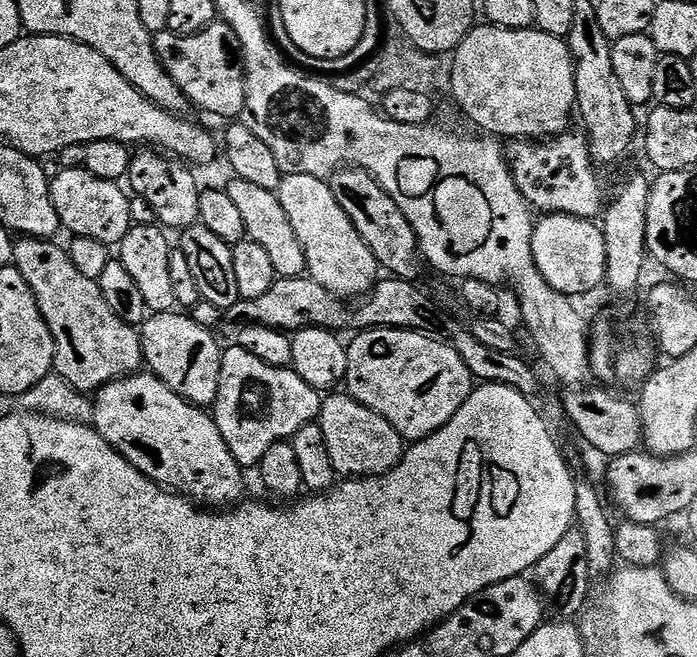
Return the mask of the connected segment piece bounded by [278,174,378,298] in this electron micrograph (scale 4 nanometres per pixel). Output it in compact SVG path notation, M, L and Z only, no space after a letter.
M290 174L281 179L278 195L286 218L290 218L290 226L294 226L294 234L298 234L298 242L302 242L310 279L341 298L367 296L378 283L376 258L334 198L329 181L310 174Z

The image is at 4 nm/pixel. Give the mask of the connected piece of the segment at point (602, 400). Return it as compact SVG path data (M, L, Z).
M576 386L562 396L564 414L567 423L576 427L577 437L590 442L597 450L602 450L610 458L630 454L637 451L644 443L644 428L640 417L639 407L628 400L623 400L623 395L609 390L604 386Z

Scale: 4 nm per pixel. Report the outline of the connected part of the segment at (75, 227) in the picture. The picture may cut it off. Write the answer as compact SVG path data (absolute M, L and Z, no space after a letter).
M60 168L57 176L51 177L52 185L52 201L54 202L54 210L60 219L60 227L66 233L72 236L85 236L86 238L94 238L98 242L109 246L119 245L122 238L128 236L128 231L134 227L131 218L131 199L129 193L117 181L103 180L102 178L94 178L94 174L90 174L83 168Z

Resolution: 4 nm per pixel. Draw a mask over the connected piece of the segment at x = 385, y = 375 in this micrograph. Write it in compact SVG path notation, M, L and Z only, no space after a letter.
M369 328L361 331L347 345L348 349L348 378L346 381L346 391L348 395L354 397L362 406L374 410L374 414L382 414L394 430L406 442L415 442L425 440L430 434L434 434L466 402L466 398L474 387L472 372L446 346L442 341L437 340L434 336L427 336L425 332L411 332L408 328Z

